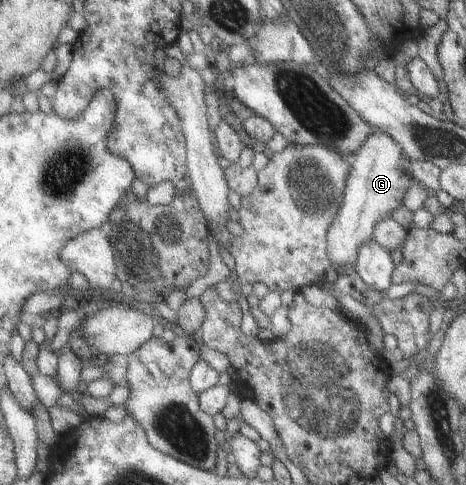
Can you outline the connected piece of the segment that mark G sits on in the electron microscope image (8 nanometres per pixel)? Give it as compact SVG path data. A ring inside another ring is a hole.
M379 129L361 143L350 166L340 207L326 234L328 257L337 271L355 265L359 247L374 236L374 226L388 219L396 208L403 205L403 197L412 180L411 161L401 146Z

